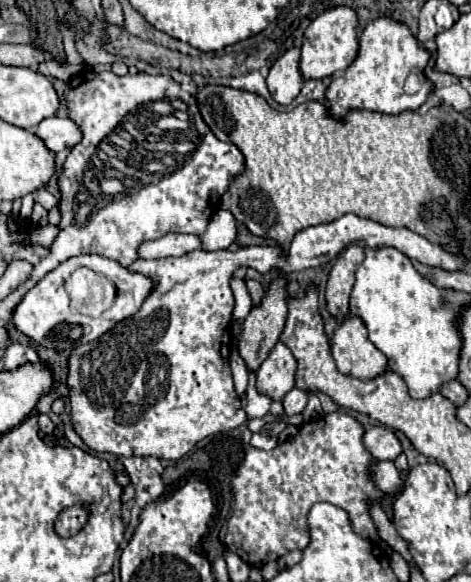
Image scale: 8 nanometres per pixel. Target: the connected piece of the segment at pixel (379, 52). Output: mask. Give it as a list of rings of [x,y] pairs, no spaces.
[[[380,17],[366,25],[360,35],[360,49],[354,63],[346,69],[346,73],[334,79],[326,91],[330,99],[330,113],[334,117],[346,115],[350,109],[368,109],[378,113],[402,113],[408,109],[418,109],[434,91],[432,81],[424,81],[422,89],[414,95],[404,93],[404,83],[412,67],[426,67],[430,61],[430,51],[426,51],[418,39],[410,33],[410,29],[390,17]]]

